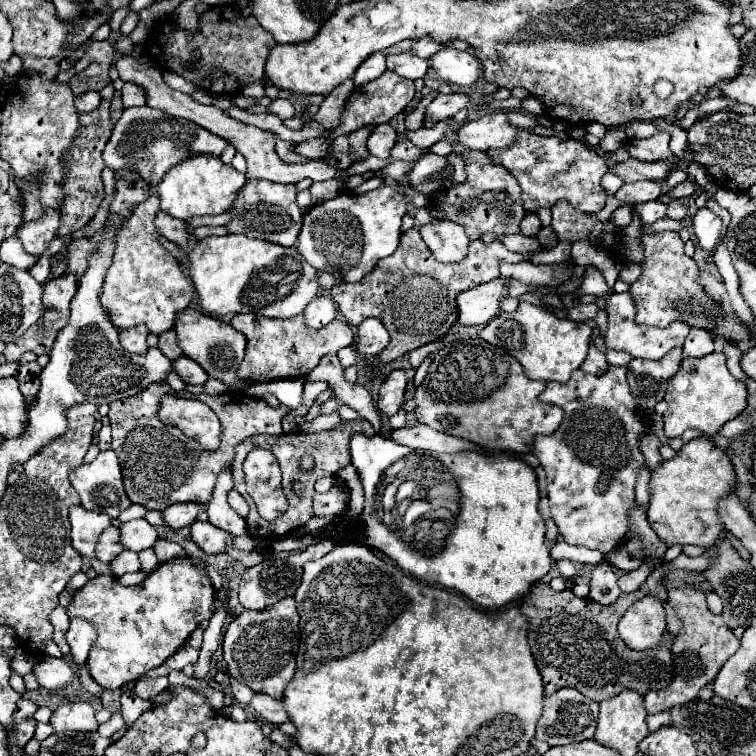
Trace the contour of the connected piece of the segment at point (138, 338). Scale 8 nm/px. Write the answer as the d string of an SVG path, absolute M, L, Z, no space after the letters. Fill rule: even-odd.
M138 325L138 327L130 327L130 329L120 329L118 335L120 335L120 343L122 343L122 347L126 351L138 353L138 355L144 355L148 351L148 345L146 345L148 329L146 329L146 325Z

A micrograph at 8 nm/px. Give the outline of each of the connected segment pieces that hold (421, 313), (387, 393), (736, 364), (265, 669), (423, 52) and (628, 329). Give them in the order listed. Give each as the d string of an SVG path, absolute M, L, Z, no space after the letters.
M418 229L404 231L396 253L380 261L372 273L358 283L340 283L332 287L332 297L338 303L340 313L350 325L358 325L368 317L378 317L390 333L388 347L376 355L374 365L382 367L412 349L444 337L456 323L456 295L478 283L496 279L498 263L524 263L528 261L520 253L508 251L502 243L484 245L482 241L470 241L468 255L460 263L440 263L432 257L432 251L424 245Z
M394 369L386 381L380 385L380 395L378 395L378 411L384 415L394 415L402 407L402 395L406 389L408 377L404 369Z
M731 343L724 344L723 352L727 357L727 367L730 373L737 380L745 382L747 377L740 367L740 358L742 352L735 345L732 345Z
M284 597L264 611L242 611L234 617L224 633L224 661L230 677L258 693L282 699L282 693L292 681L296 669L296 651L301 634L299 622L294 597Z
M422 37L422 39L414 45L412 53L418 55L418 57L422 57L422 59L430 59L434 53L438 53L438 51L444 49L444 47L446 47L446 45L440 43L440 41L432 41L430 37Z
M614 293L610 295L608 299L608 305L606 305L606 311L608 313L608 333L606 333L606 345L608 347L616 347L616 349L622 349L622 351L628 351L632 353L632 357L640 357L640 359L660 359L664 357L668 351L672 351L674 347L682 347L684 345L684 339L690 331L688 325L684 323L672 323L668 327L668 331L664 329L658 329L658 327L644 327L644 325L636 325L634 323L634 303L630 299L628 293Z

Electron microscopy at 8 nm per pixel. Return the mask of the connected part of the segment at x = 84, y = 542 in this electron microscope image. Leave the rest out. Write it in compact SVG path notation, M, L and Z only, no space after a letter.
M84 507L70 509L70 525L72 525L72 547L88 559L96 559L96 541L108 525L112 525L110 517L104 513L90 513Z

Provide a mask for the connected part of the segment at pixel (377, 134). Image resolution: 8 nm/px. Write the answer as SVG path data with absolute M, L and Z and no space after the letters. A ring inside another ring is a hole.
M387 123L376 127L367 140L367 149L371 155L386 160L390 157L390 149L395 145L398 133Z

